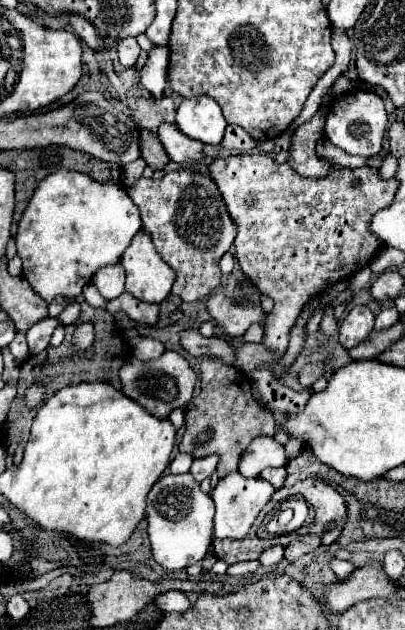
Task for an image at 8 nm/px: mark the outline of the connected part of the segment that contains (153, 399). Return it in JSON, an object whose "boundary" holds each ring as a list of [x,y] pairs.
{"boundary":[[[167,350],[163,356],[149,360],[149,362],[143,362],[139,358],[129,358],[119,370],[119,380],[123,384],[121,392],[125,396],[129,396],[137,404],[141,404],[155,418],[167,420],[173,410],[185,408],[187,402],[191,400],[195,382],[197,382],[197,374],[179,352]]]}

